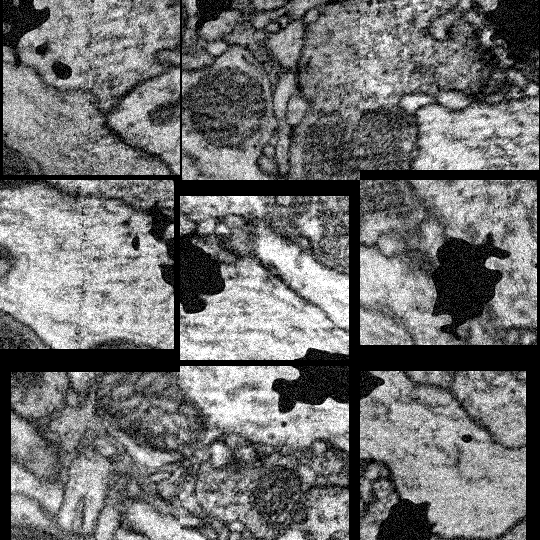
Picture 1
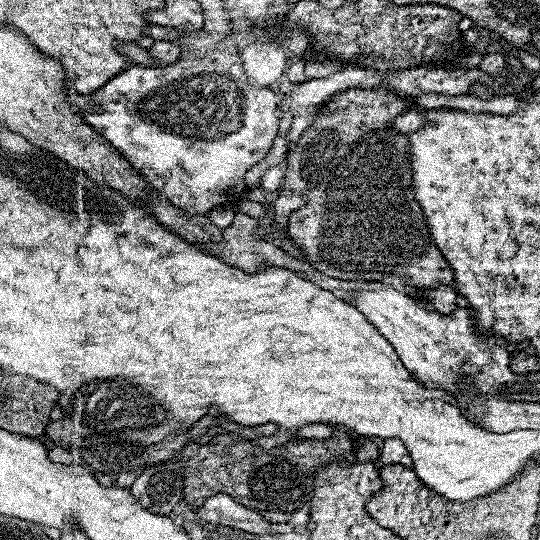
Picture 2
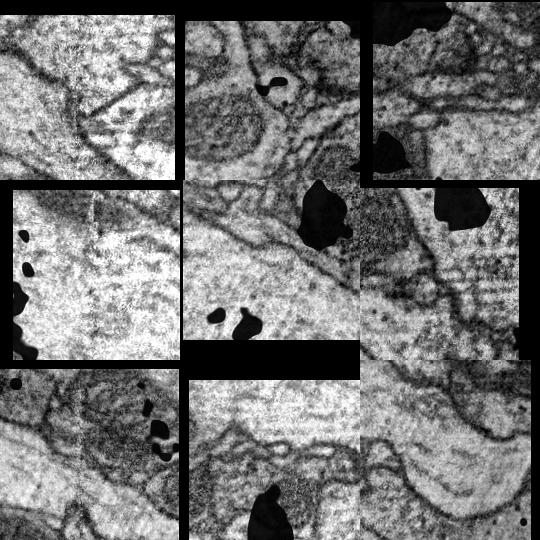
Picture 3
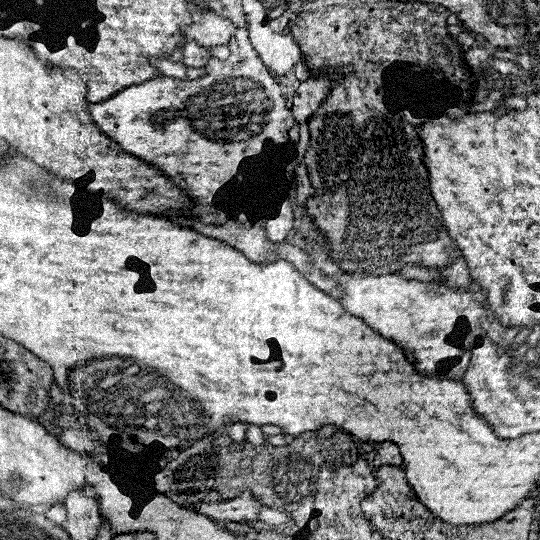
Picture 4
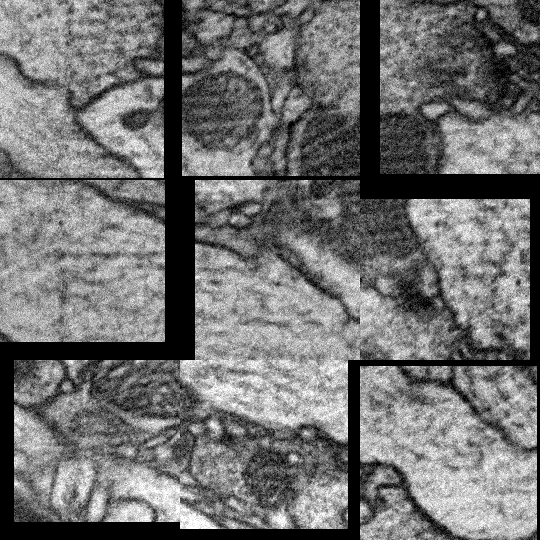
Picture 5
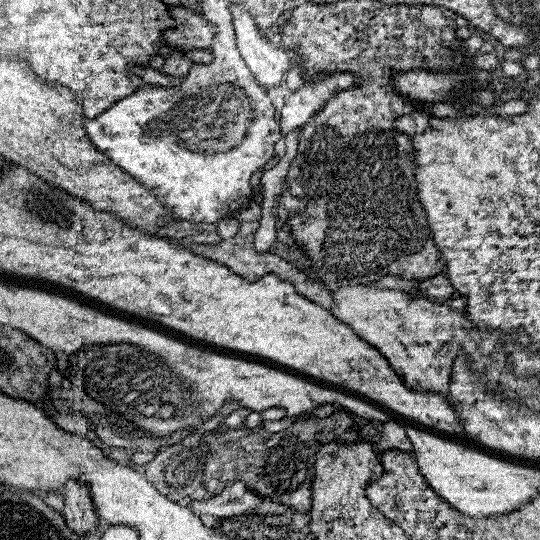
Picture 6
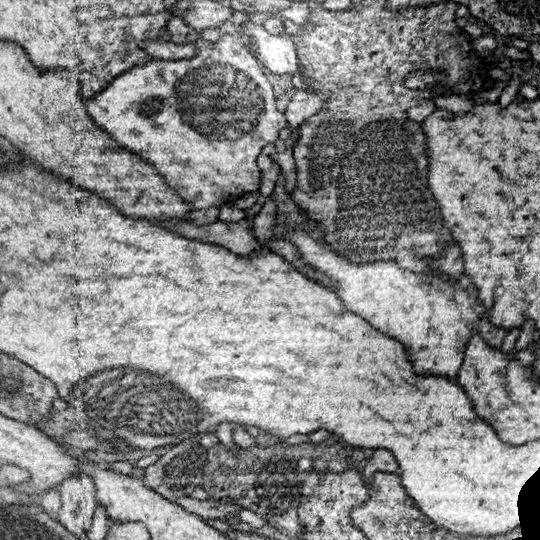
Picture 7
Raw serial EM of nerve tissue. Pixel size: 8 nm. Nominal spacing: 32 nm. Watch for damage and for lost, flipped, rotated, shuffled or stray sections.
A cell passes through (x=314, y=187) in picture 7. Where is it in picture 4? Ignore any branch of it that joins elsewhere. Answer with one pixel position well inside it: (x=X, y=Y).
(x=376, y=202)

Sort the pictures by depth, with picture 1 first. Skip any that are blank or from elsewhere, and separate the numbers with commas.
1, 5, 7, 4, 6, 3, 2

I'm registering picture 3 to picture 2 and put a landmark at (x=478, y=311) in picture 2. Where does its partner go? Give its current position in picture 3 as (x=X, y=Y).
(x=460, y=296)

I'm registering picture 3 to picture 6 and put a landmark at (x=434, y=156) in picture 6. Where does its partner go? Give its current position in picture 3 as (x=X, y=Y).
(x=447, y=146)

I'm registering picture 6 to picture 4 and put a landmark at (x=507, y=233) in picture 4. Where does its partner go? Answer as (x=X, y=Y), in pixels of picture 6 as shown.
(x=496, y=245)

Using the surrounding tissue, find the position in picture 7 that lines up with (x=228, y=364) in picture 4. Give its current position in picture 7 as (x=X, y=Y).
(x=220, y=360)

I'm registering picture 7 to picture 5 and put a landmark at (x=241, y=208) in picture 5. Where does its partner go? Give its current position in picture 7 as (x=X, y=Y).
(x=235, y=202)

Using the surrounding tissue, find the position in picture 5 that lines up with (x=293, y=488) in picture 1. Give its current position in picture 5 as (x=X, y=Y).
(x=284, y=472)

